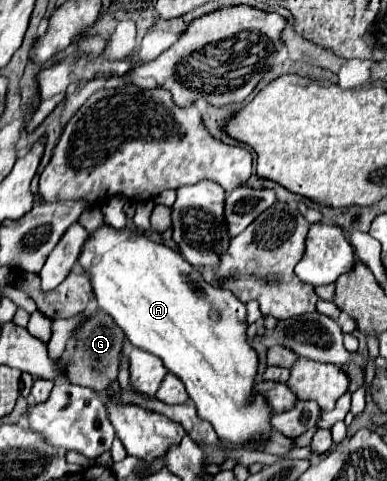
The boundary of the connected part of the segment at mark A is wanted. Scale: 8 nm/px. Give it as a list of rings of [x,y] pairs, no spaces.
[[[104,225],[94,231],[82,249],[78,265],[90,277],[98,307],[106,311],[118,323],[118,327],[122,327],[134,347],[162,359],[164,367],[184,383],[190,399],[196,403],[198,415],[212,423],[220,439],[226,439],[232,445],[242,445],[272,431],[272,411],[266,405],[266,399],[256,395],[252,401],[258,357],[256,351],[248,345],[246,337],[246,305],[238,301],[232,291],[212,287],[180,253],[166,245],[148,241],[144,235],[128,227],[112,229]]]

